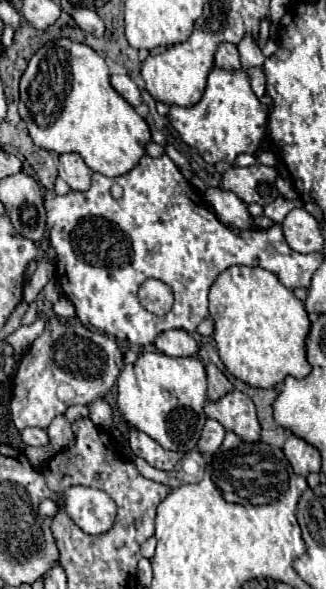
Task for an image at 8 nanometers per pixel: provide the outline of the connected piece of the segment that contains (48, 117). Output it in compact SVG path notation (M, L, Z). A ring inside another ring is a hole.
M69 38L49 42L31 56L27 70L21 76L19 114L27 122L29 136L37 146L57 154L79 152L93 172L101 172L111 178L127 174L131 166L135 166L135 162L139 162L139 158L145 154L145 144L151 142L147 122L133 110L129 102L123 102L123 98L119 98L109 84L109 66L105 58L101 58L87 44L73 42Z

